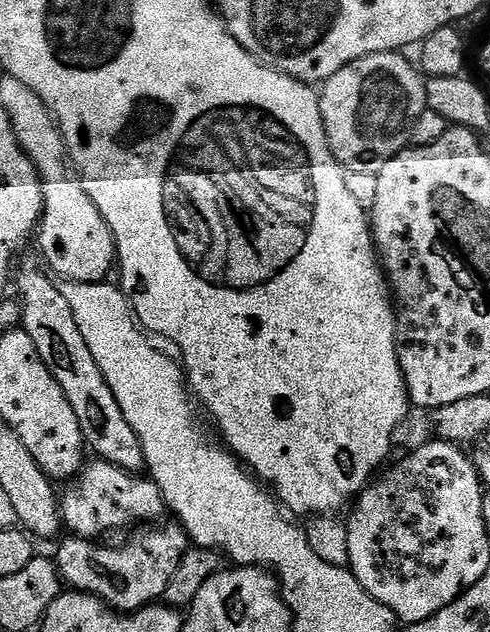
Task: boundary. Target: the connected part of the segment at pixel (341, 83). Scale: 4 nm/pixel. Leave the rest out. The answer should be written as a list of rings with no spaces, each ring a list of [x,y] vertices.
[[[401,52],[373,53],[348,63],[348,67],[336,71],[336,75],[328,78],[321,86],[320,100],[326,138],[342,168],[378,174],[384,163],[388,163],[397,153],[407,148],[412,123],[416,123],[416,115],[427,108],[426,81],[415,62],[413,65]]]

